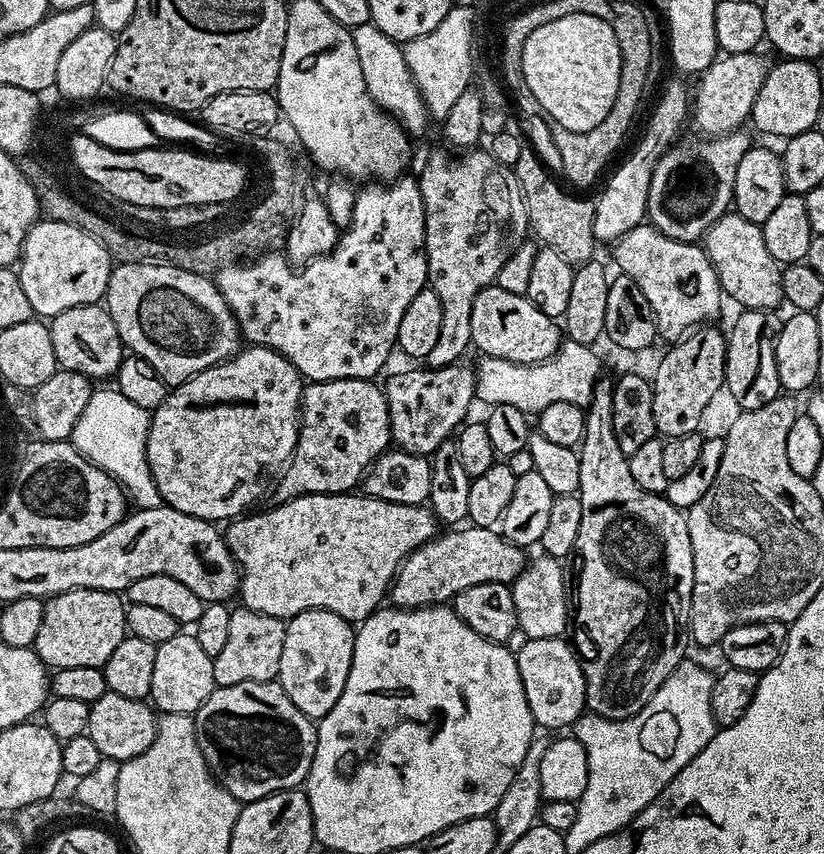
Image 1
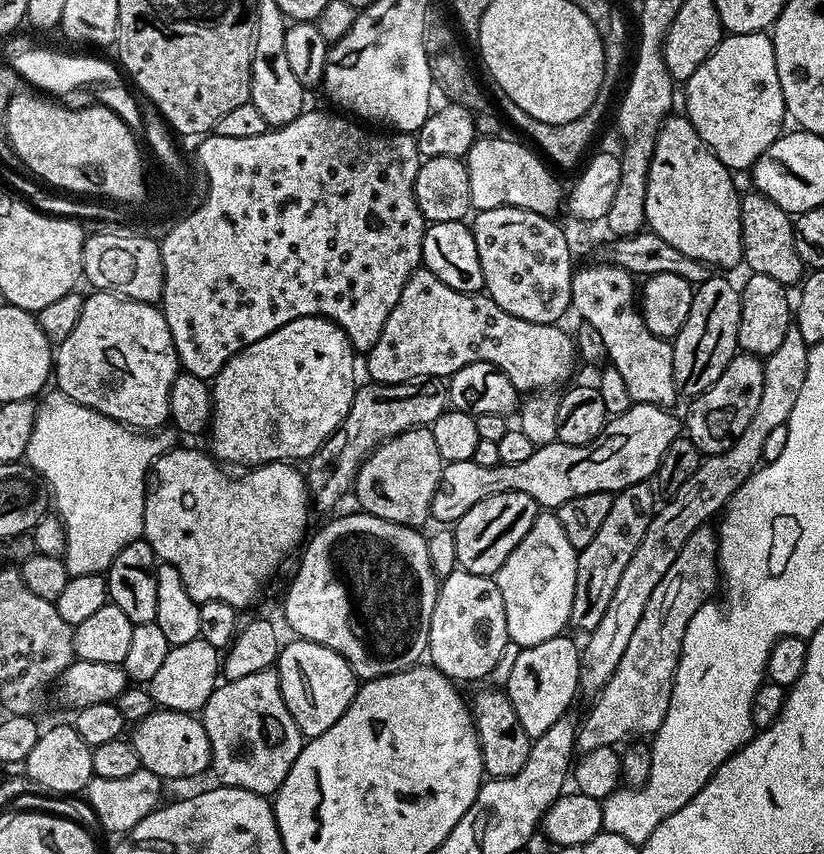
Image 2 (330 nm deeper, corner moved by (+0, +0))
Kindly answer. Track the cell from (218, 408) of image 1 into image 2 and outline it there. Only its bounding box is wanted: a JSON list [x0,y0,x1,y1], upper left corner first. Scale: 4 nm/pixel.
[210,316,358,466]

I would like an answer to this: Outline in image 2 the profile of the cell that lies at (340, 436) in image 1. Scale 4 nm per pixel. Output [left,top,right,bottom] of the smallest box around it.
[354,427,442,526]

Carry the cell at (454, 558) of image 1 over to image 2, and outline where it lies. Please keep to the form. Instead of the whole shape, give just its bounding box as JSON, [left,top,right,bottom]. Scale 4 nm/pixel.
[284,510,438,681]

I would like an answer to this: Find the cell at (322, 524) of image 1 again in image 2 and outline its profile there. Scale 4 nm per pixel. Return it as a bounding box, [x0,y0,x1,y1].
[143,446,310,610]

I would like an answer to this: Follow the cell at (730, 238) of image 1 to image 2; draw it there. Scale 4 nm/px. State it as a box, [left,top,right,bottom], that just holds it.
[645,114,744,270]

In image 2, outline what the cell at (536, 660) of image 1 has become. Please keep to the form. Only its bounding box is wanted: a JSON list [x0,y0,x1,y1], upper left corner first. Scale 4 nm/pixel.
[506,634,580,738]

